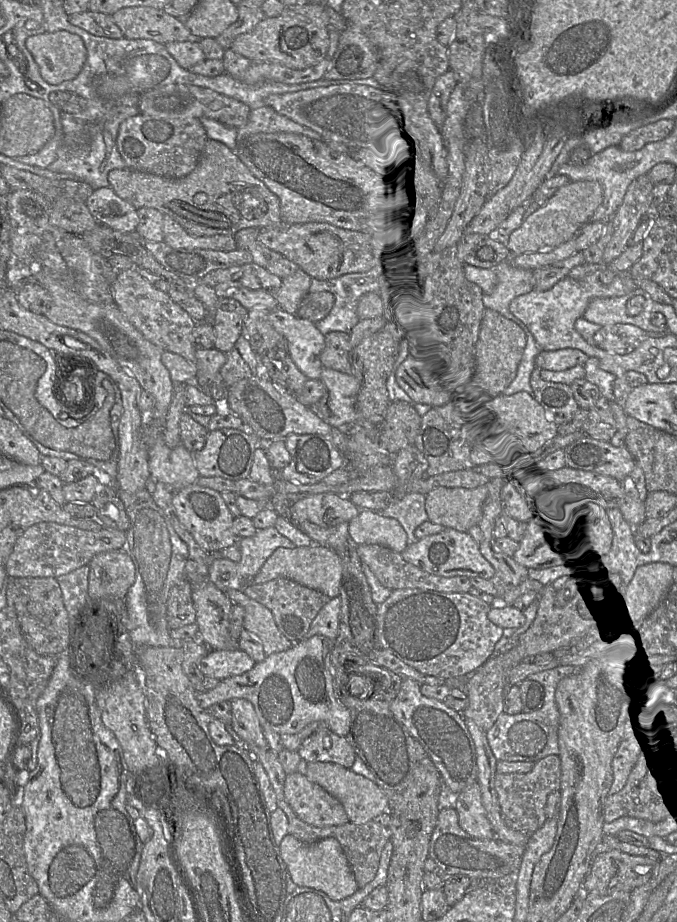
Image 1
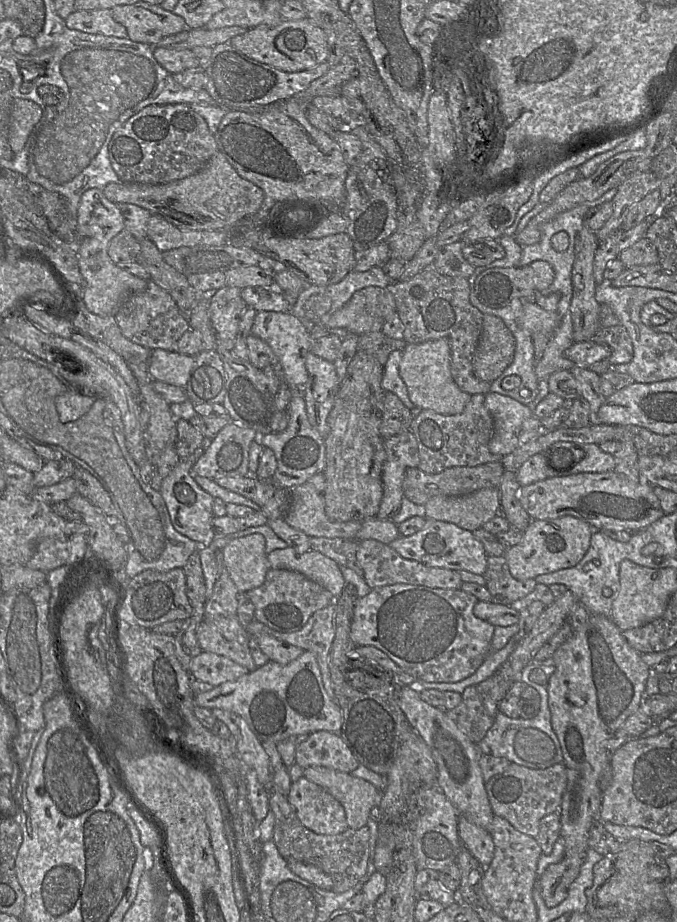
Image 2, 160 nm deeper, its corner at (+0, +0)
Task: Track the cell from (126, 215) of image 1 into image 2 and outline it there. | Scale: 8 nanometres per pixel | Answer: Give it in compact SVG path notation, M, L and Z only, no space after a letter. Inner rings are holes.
M90 188L80 200L77 210L76 252L83 277L83 302L86 308L100 316L116 314L127 297L147 288L148 280L119 268L108 256L110 241L124 229L124 218L116 203L108 200L103 190Z

